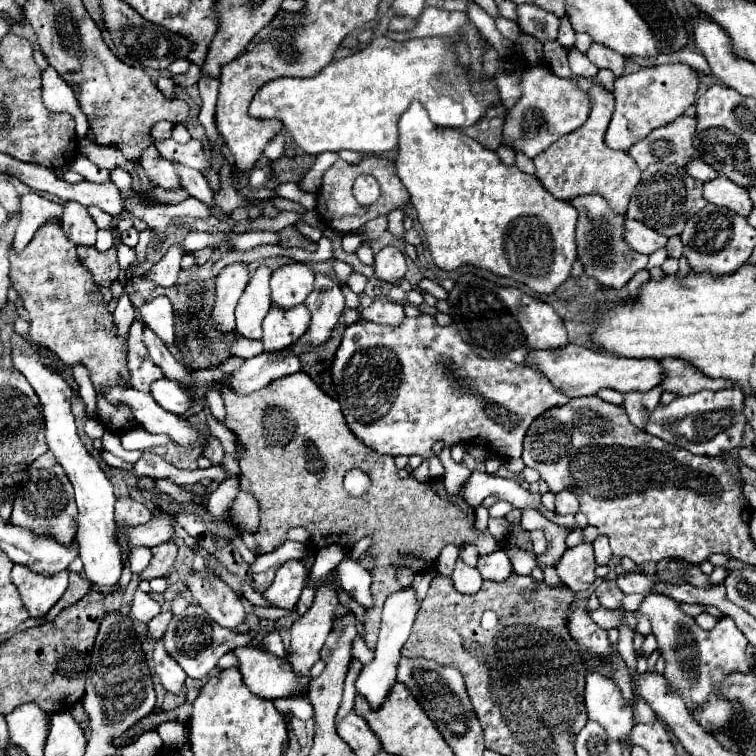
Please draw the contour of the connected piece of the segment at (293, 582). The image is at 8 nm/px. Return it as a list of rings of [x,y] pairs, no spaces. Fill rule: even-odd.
[[[288,560],[276,572],[276,580],[262,594],[270,606],[276,608],[294,608],[304,588],[306,566],[302,560]]]

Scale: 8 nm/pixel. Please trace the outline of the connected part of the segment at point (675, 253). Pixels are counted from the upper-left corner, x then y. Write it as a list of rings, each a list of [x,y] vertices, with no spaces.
[[[673,236],[668,239],[666,245],[668,256],[679,259],[683,254],[683,243],[680,236]]]

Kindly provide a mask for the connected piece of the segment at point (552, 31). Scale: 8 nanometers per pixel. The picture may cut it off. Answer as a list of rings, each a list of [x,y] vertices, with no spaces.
[[[518,4],[518,24],[526,34],[534,36],[542,44],[558,38],[560,20],[534,4]]]

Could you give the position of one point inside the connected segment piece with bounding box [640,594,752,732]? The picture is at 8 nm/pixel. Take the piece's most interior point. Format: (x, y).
(697, 661)

